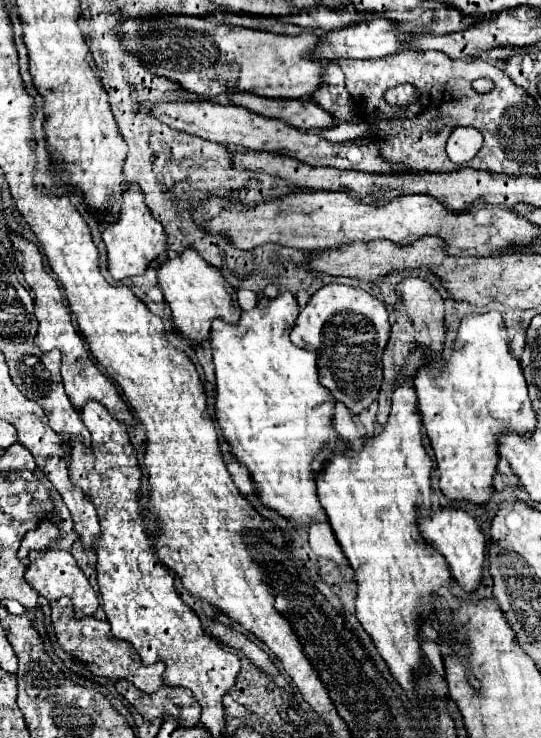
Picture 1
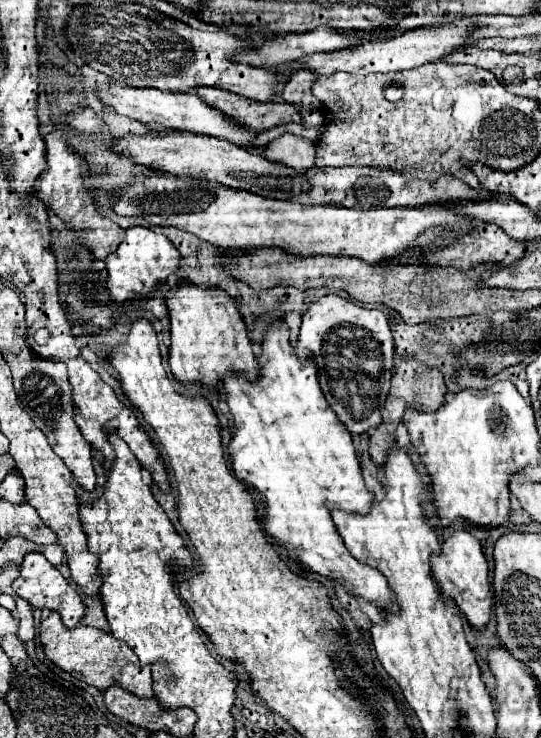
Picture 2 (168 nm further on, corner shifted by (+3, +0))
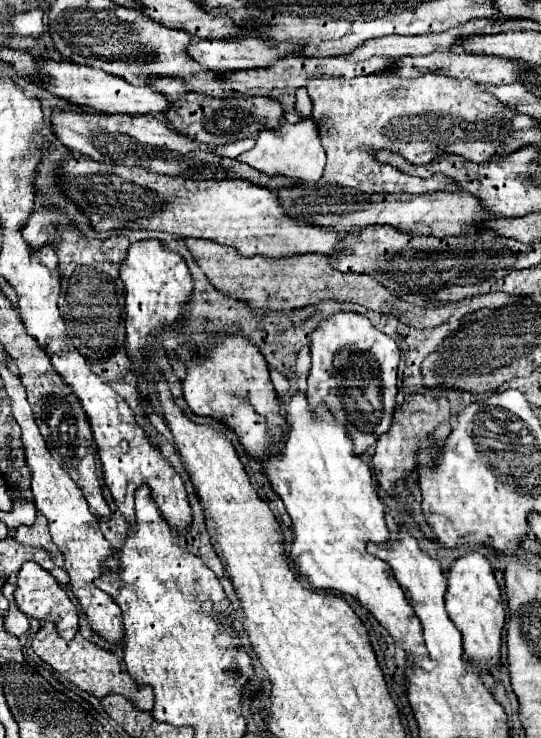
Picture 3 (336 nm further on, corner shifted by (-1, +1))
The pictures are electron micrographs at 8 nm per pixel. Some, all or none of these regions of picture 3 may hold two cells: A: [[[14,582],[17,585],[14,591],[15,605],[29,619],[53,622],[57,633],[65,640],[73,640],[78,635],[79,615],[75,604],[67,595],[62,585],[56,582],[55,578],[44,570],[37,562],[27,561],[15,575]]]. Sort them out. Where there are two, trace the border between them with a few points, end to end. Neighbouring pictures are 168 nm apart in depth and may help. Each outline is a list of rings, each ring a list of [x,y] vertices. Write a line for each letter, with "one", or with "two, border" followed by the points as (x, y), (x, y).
A: one

